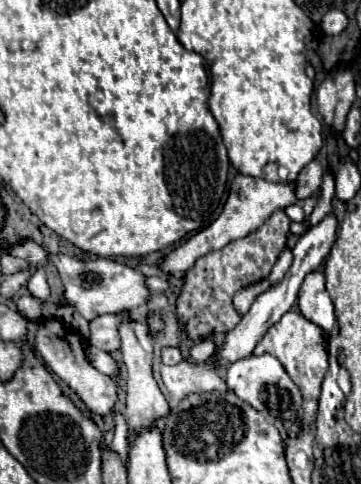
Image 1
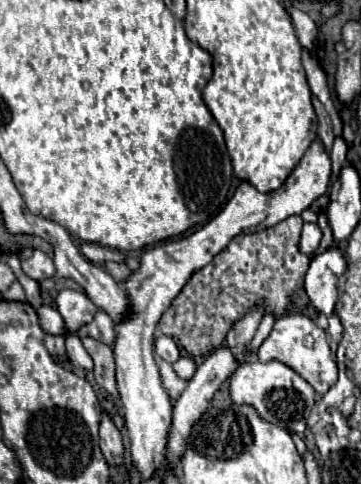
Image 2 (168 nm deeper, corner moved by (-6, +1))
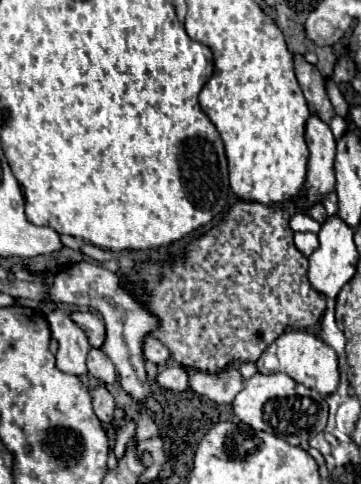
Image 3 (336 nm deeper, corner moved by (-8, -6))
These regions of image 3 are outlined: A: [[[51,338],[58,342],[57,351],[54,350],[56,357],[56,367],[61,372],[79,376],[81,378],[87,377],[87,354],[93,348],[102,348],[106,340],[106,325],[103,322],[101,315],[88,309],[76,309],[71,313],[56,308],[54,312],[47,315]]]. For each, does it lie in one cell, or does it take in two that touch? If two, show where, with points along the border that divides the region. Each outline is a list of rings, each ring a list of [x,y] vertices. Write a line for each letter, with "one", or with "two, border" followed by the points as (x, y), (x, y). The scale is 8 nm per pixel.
A: two, border (71, 313), (70, 317), (83, 330), (91, 346)

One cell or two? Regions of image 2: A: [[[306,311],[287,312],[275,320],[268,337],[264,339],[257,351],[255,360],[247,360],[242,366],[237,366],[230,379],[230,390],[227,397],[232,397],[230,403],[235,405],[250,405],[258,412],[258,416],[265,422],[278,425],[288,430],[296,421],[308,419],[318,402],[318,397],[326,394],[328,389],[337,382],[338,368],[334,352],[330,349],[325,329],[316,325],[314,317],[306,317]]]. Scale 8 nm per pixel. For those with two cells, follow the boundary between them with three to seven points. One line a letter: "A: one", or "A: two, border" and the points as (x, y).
A: two, border (256, 359), (262, 362), (279, 360), (287, 364), (309, 383), (318, 396)

